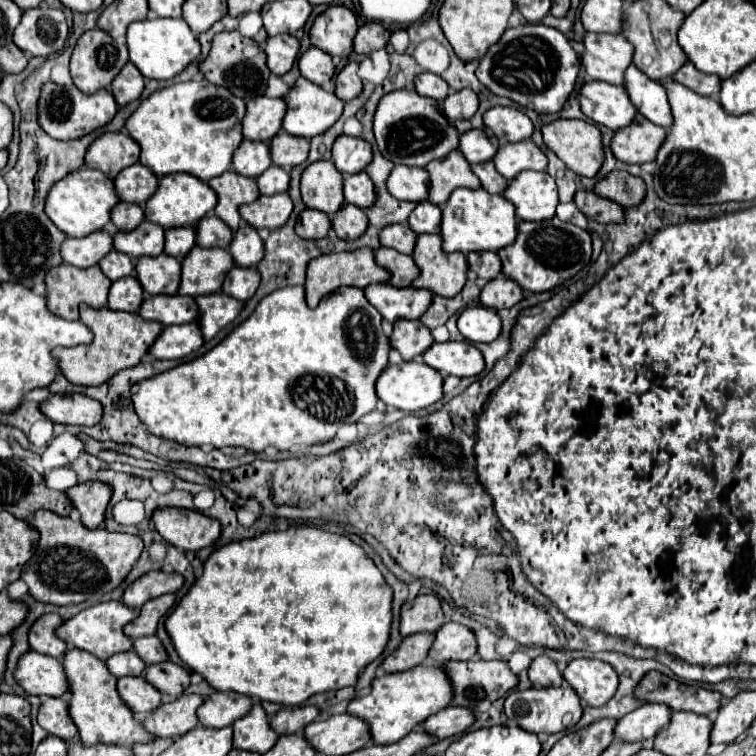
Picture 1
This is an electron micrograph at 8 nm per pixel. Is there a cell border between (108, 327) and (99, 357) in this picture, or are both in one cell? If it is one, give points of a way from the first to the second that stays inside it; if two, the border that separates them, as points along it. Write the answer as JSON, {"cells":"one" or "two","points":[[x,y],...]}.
{"cells":"one","points":[[99,341]]}

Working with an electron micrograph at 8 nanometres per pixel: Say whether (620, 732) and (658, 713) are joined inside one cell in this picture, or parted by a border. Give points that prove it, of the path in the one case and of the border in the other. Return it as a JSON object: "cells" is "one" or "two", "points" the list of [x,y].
{"cells":"one","points":[[642,715]]}

